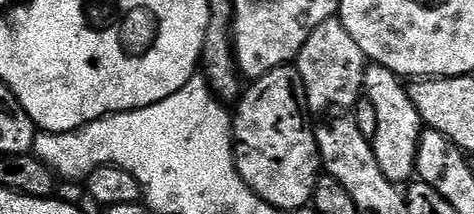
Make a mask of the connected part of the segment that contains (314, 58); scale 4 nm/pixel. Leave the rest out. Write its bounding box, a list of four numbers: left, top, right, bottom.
[295,18,367,114]

